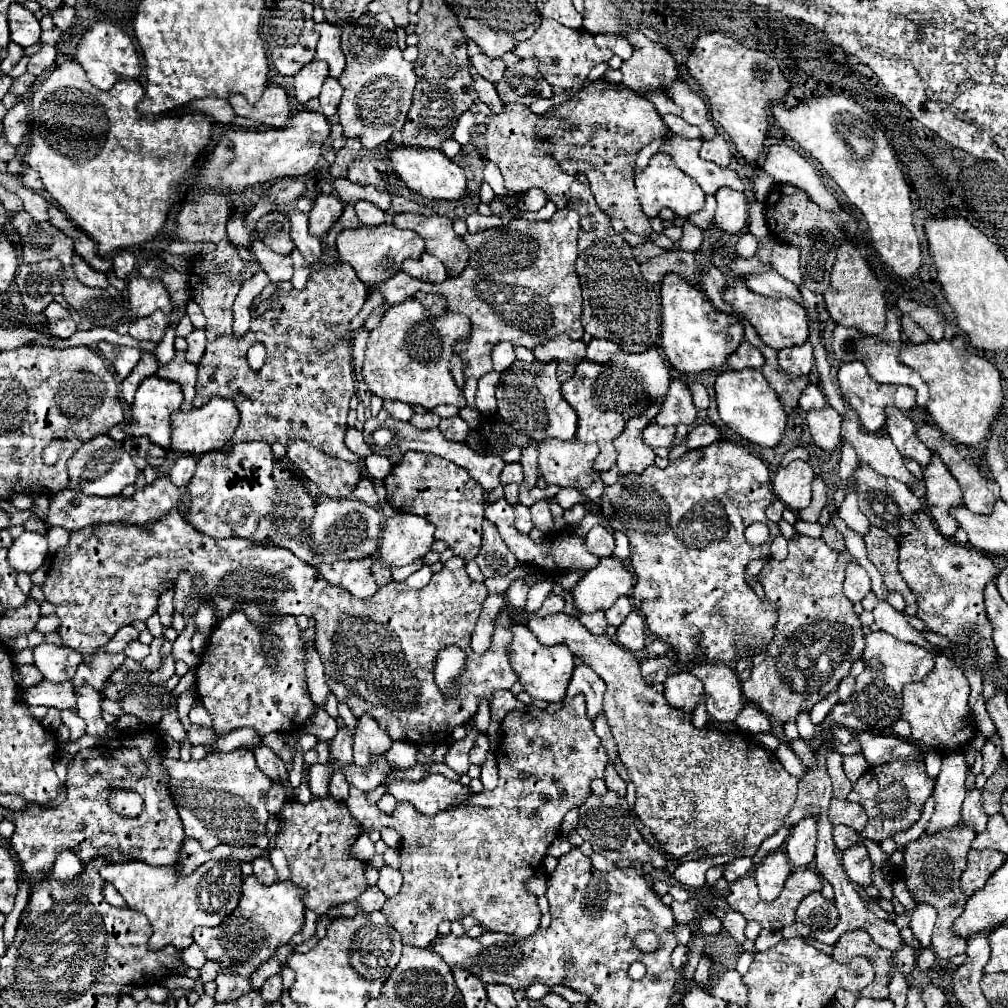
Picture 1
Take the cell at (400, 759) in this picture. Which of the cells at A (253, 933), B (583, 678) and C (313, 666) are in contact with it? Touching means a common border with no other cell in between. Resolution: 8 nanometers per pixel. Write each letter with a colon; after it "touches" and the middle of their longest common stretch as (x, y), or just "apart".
A: apart
B: apart
C: apart

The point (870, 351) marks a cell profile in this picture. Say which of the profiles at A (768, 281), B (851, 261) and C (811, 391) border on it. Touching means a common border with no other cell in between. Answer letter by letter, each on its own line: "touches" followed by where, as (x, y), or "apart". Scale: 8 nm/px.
A: apart
B: touches (859, 331)
C: apart

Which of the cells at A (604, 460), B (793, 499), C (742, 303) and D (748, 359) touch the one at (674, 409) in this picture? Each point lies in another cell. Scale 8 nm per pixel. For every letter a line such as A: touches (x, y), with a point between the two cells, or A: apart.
A: touches (667, 393)
B: apart
C: apart
D: apart

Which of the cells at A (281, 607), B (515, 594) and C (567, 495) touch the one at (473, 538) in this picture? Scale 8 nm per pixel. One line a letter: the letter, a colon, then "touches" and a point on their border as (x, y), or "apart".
A: touches (460, 557)
B: apart
C: apart

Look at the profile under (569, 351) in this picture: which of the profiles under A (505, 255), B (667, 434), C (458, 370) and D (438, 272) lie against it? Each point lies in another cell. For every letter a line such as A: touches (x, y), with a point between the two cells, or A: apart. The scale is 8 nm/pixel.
A: touches (557, 335)
B: apart
C: apart
D: apart

